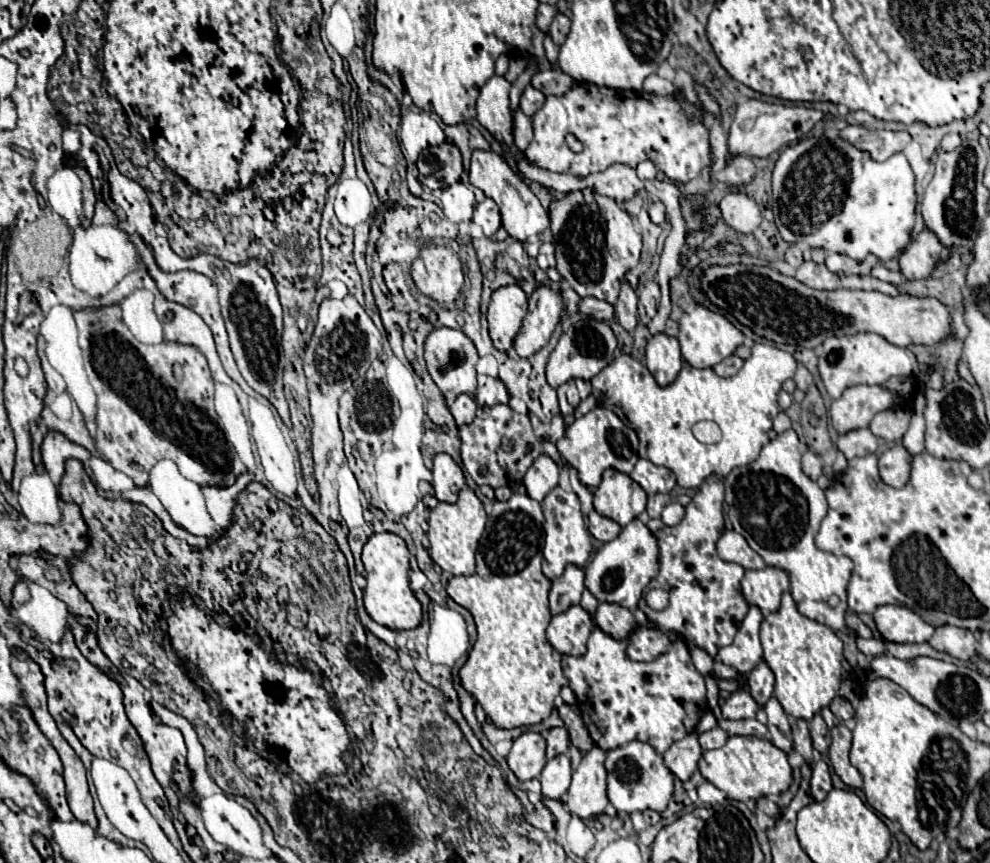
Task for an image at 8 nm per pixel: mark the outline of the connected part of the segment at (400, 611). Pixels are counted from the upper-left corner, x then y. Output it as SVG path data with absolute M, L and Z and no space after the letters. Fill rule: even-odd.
M392 532L372 534L362 550L362 562L366 568L368 582L368 586L364 588L366 612L372 616L374 622L388 626L392 630L410 630L416 628L422 620L422 606L408 586L408 558L410 552L406 548L406 542Z

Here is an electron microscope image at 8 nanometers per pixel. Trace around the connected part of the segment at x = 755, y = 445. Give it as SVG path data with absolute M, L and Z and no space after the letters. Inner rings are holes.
M754 344L750 358L730 378L720 378L710 368L698 370L684 364L676 382L660 388L642 362L622 354L594 376L592 394L602 406L628 420L640 440L640 458L670 468L680 488L700 488L712 474L726 480L734 468L752 464L758 458L762 446L770 442L768 430L780 412L778 392L794 372L796 360L788 352L768 344ZM700 420L716 422L722 430L722 440L716 444L698 442L692 426Z

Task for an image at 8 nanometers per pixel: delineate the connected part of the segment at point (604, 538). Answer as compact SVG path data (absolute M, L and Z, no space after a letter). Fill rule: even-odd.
M592 512L588 516L588 530L600 542L610 542L610 540L614 540L622 532L622 528L618 524L614 524L614 520L598 516L596 512Z

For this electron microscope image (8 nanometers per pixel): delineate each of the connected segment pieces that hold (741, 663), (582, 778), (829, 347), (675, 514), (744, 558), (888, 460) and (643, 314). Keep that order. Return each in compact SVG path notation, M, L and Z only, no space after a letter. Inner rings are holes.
M750 606L750 612L746 614L736 634L734 644L722 648L722 652L718 652L716 658L728 666L734 666L740 674L748 676L762 662L762 644L758 638L760 622L762 622L762 612Z
M594 746L590 752L584 754L580 766L574 770L566 804L568 810L582 820L604 814L608 798L606 798L606 770L602 748Z
M860 332L852 336L826 338L818 356L818 370L830 398L836 400L846 388L858 384L874 386L886 382L890 376L914 376L918 374L918 360L910 348L898 348L878 334Z
M670 502L670 504L662 510L660 520L662 520L666 526L674 526L674 524L678 524L678 522L682 520L682 516L684 516L684 506L680 506L678 502Z
M726 530L726 532L720 536L716 548L718 548L718 556L720 556L722 560L740 564L740 566L746 568L746 570L762 570L762 568L766 566L764 560L762 560L762 558L746 544L746 540L744 540L738 532L734 532L734 530Z
M896 444L880 456L878 470L882 482L894 488L902 488L910 478L910 454L900 444Z
M654 280L646 282L644 288L638 292L638 318L644 326L656 316L656 304L660 302L660 288Z

